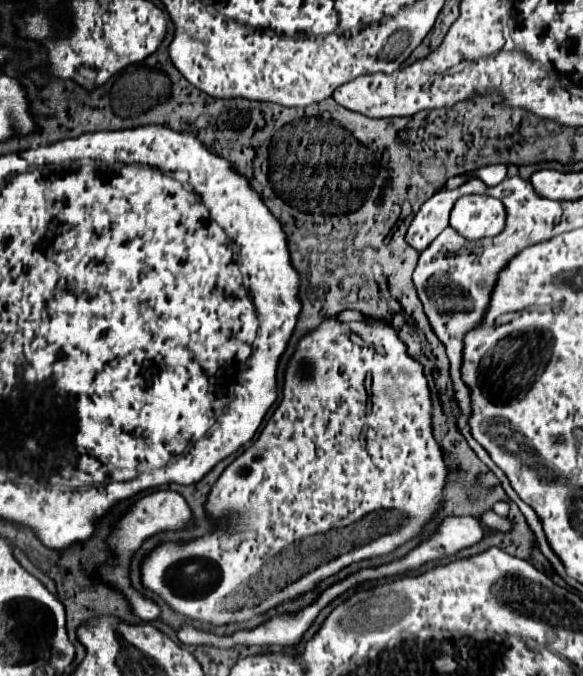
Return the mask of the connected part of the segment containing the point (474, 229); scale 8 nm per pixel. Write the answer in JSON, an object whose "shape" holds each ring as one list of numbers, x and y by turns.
{"shape":[[488,195,460,197,450,213,450,227,468,241,496,237,506,227,506,207]]}

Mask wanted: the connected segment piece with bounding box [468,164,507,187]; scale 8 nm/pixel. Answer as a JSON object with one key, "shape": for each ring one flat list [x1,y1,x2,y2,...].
{"shape":[[504,164,491,165,482,167,476,171,470,172,468,175,478,175,478,177,486,183,486,185,492,187,502,181,503,177,506,177,507,166]]}

